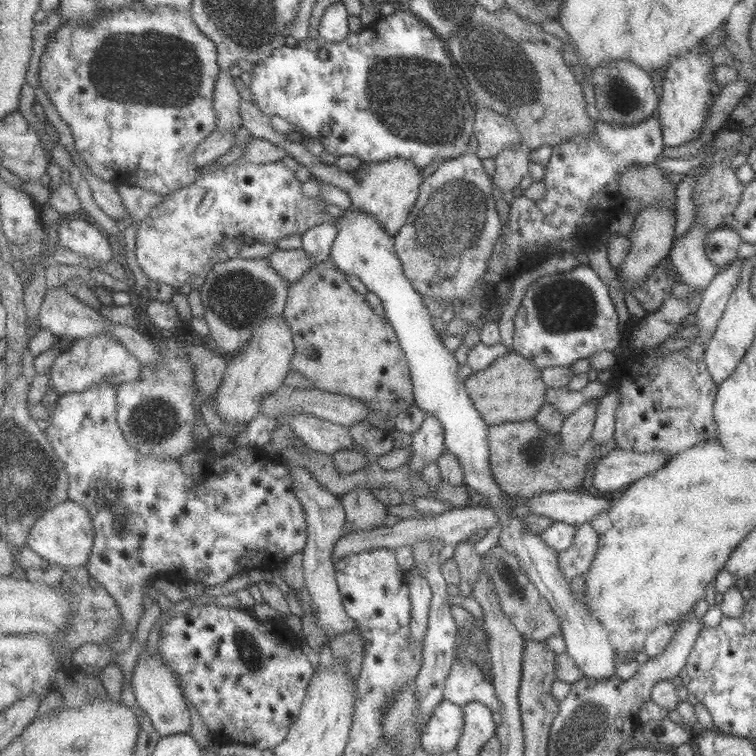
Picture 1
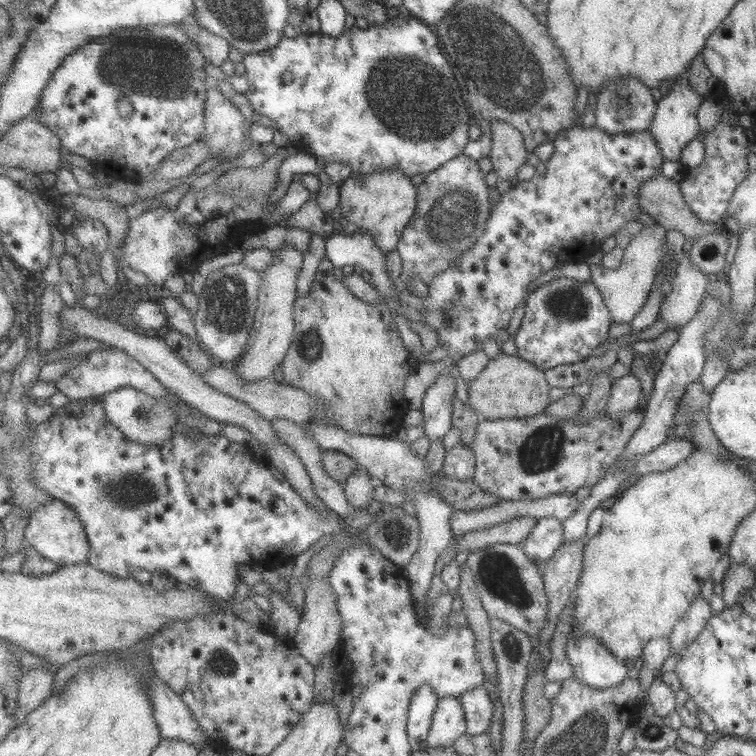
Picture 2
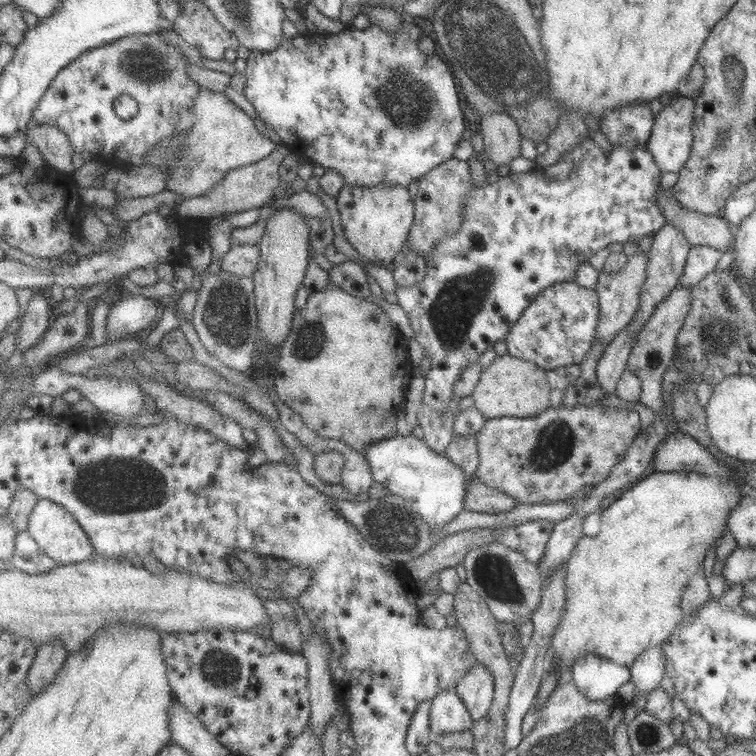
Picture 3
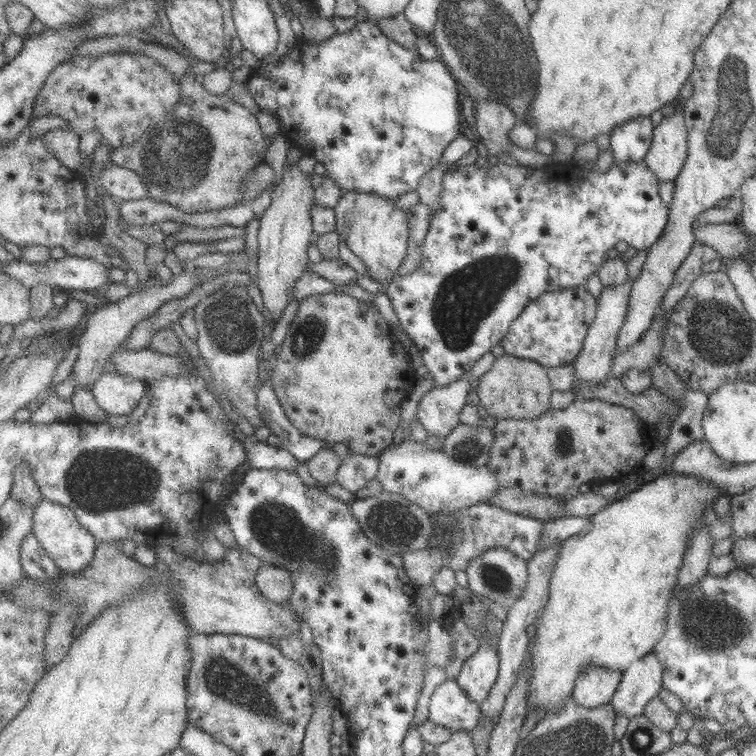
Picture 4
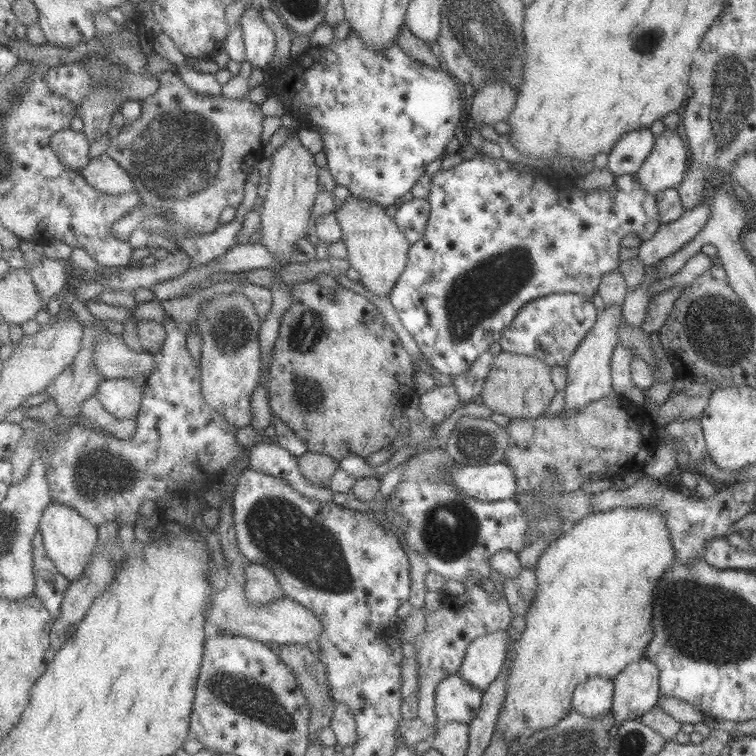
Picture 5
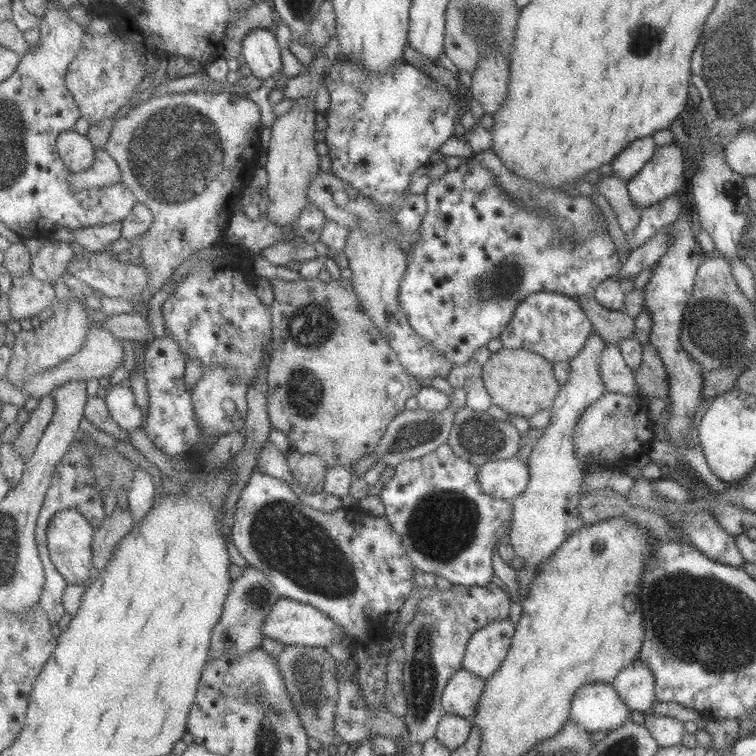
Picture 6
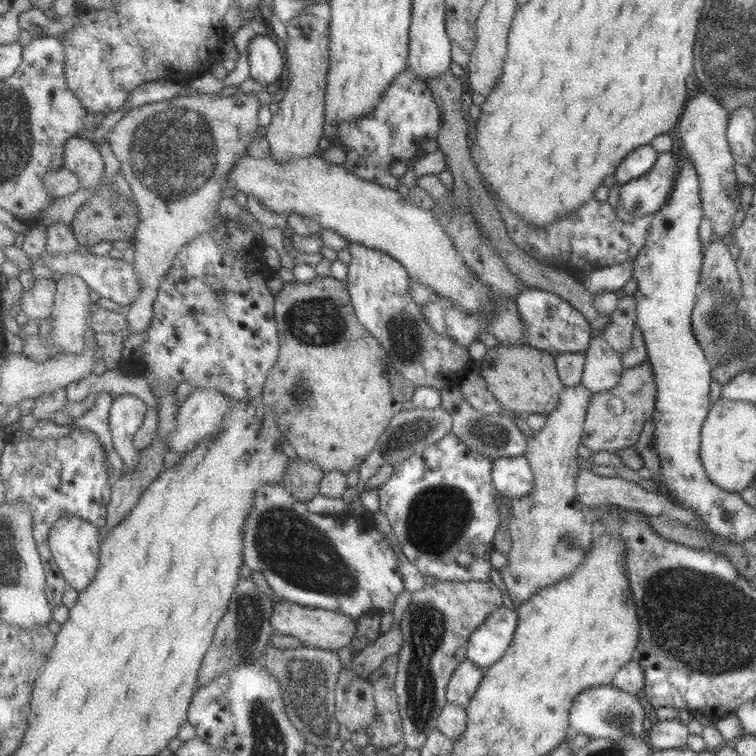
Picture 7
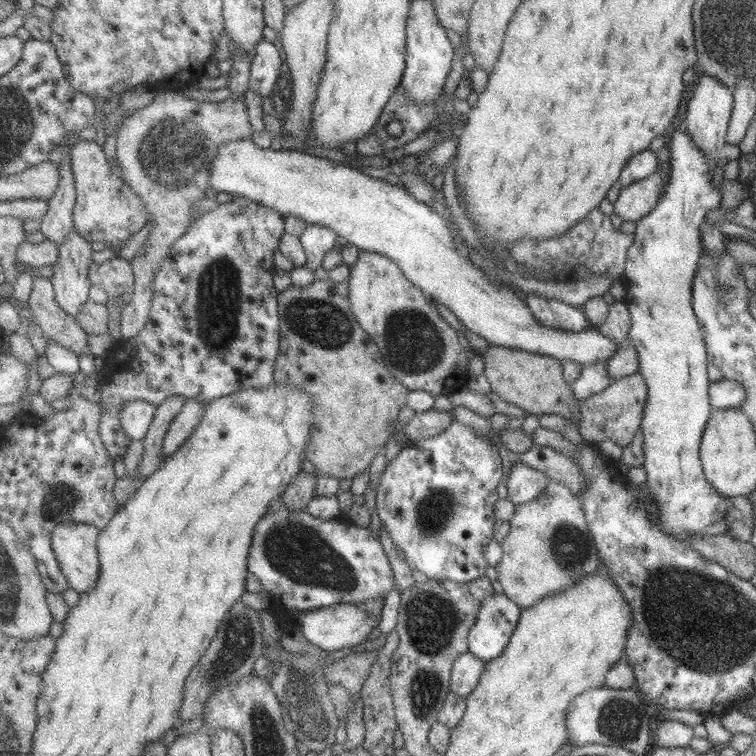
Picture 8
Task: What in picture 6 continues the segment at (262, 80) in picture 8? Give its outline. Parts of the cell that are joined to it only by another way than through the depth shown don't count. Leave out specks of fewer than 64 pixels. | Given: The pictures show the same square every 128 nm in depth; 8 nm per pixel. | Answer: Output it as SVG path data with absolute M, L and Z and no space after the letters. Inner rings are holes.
M255 28L245 38L243 55L252 74L261 80L283 68L281 46L276 34L265 28Z

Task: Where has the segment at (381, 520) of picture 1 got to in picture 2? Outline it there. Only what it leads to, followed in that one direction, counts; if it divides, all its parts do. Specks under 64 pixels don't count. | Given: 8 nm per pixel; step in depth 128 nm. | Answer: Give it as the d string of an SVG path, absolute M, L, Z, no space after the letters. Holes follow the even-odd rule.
M359 466L350 479L344 483L344 489L353 509L363 511L376 500L378 483L370 472Z

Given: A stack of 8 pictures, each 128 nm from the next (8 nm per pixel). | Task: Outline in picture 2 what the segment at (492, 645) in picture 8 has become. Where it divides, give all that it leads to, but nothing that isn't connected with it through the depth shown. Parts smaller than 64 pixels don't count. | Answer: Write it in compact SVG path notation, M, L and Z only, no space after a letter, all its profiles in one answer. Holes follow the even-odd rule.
M481 685L466 692L461 696L461 701L467 717L468 729L466 734L477 736L490 732L490 728L494 723L496 707L491 702L489 692L485 690L485 686Z

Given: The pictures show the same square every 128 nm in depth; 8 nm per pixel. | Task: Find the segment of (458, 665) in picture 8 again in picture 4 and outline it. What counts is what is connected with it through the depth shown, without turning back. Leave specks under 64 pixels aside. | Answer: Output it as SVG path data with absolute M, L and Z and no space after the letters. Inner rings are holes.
M447 678L435 688L429 705L429 719L457 732L473 731L482 719L482 707L466 693L457 679Z

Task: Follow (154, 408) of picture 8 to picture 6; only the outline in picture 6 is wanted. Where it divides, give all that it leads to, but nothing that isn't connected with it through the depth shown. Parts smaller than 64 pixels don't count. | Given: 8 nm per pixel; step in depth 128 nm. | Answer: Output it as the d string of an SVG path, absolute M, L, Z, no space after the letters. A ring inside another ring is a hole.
M124 381L123 384L109 388L108 395L104 398L102 404L109 408L111 417L127 433L142 428L143 412L137 406L135 394L133 394L129 383ZM137 466L132 487L127 492L129 508L135 517L134 524L143 522L151 513L155 507L155 494L157 488L153 484L153 476L145 468Z

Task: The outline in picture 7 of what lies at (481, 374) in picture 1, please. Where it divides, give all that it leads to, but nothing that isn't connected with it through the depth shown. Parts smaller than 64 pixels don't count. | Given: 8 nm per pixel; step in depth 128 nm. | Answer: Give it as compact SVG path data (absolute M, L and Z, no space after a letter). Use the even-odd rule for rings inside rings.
M498 344L490 347L480 365L489 391L497 397L507 411L521 416L536 413L548 416L559 408L562 394L567 390L559 375L555 355L538 348Z

